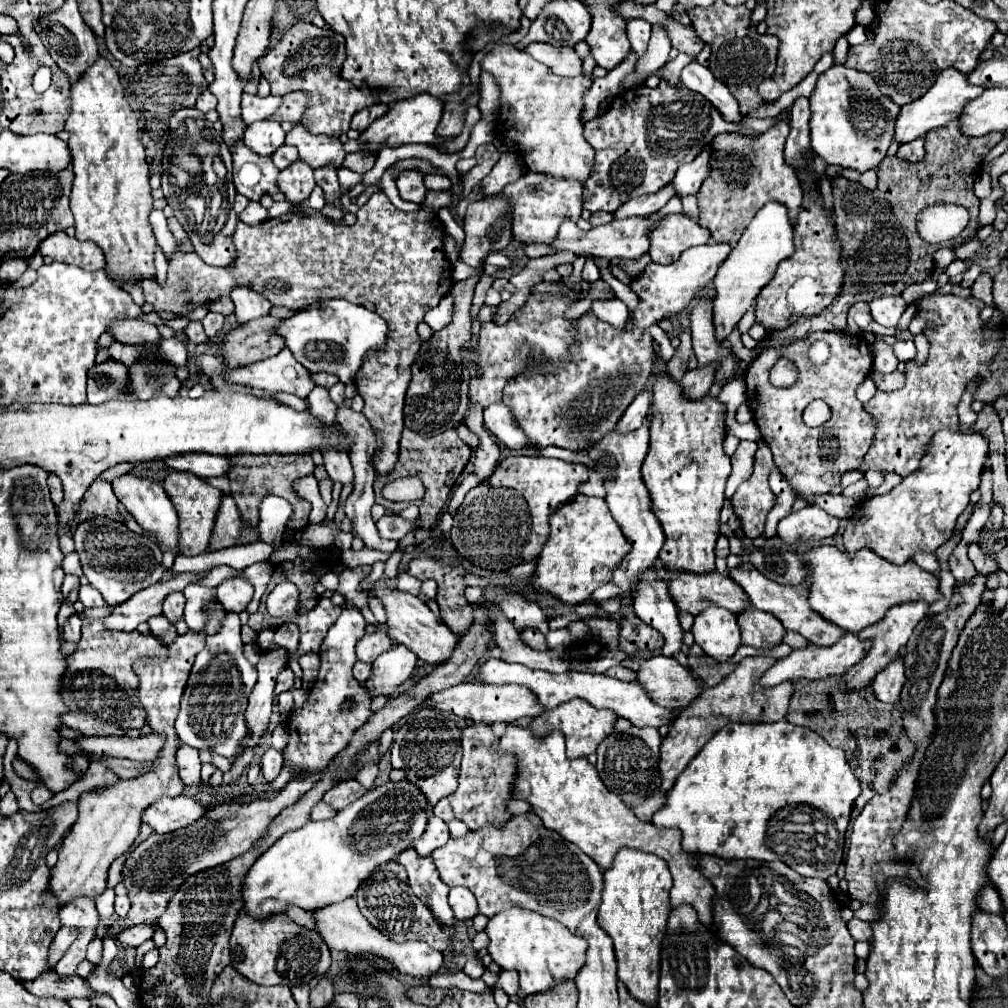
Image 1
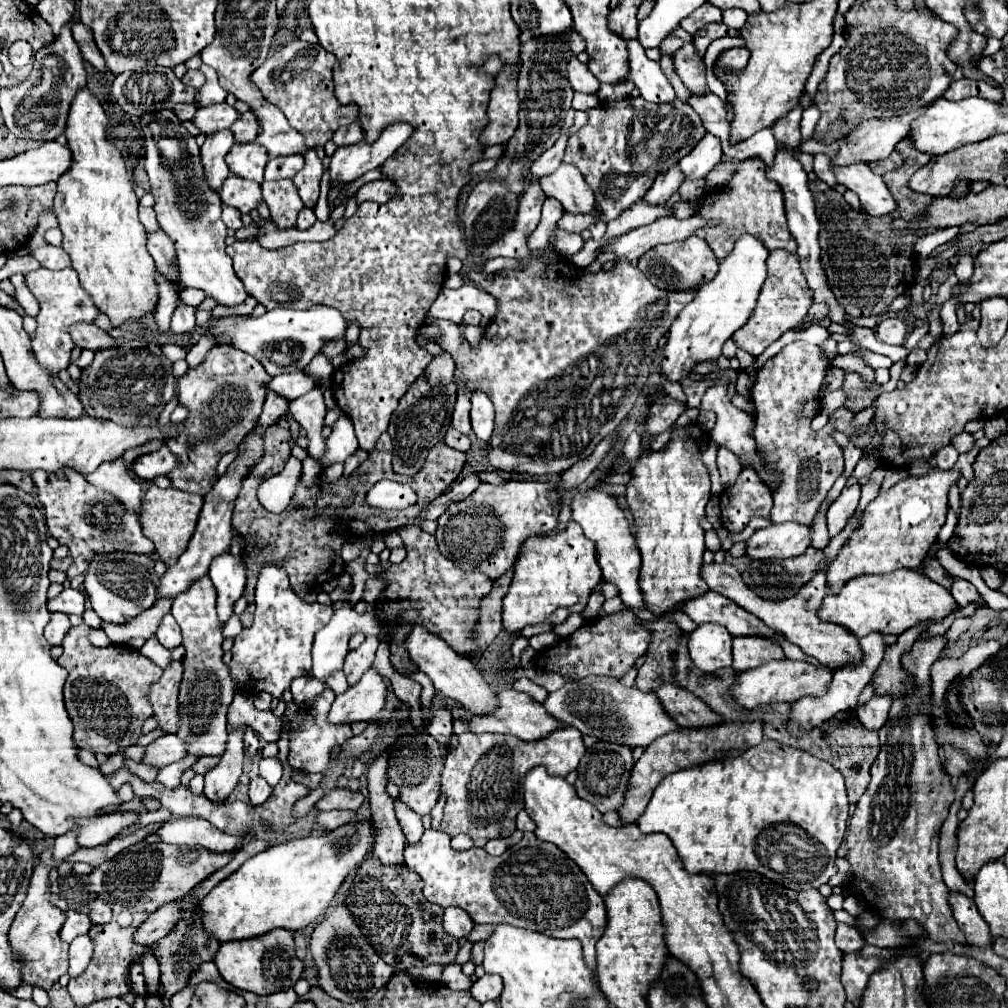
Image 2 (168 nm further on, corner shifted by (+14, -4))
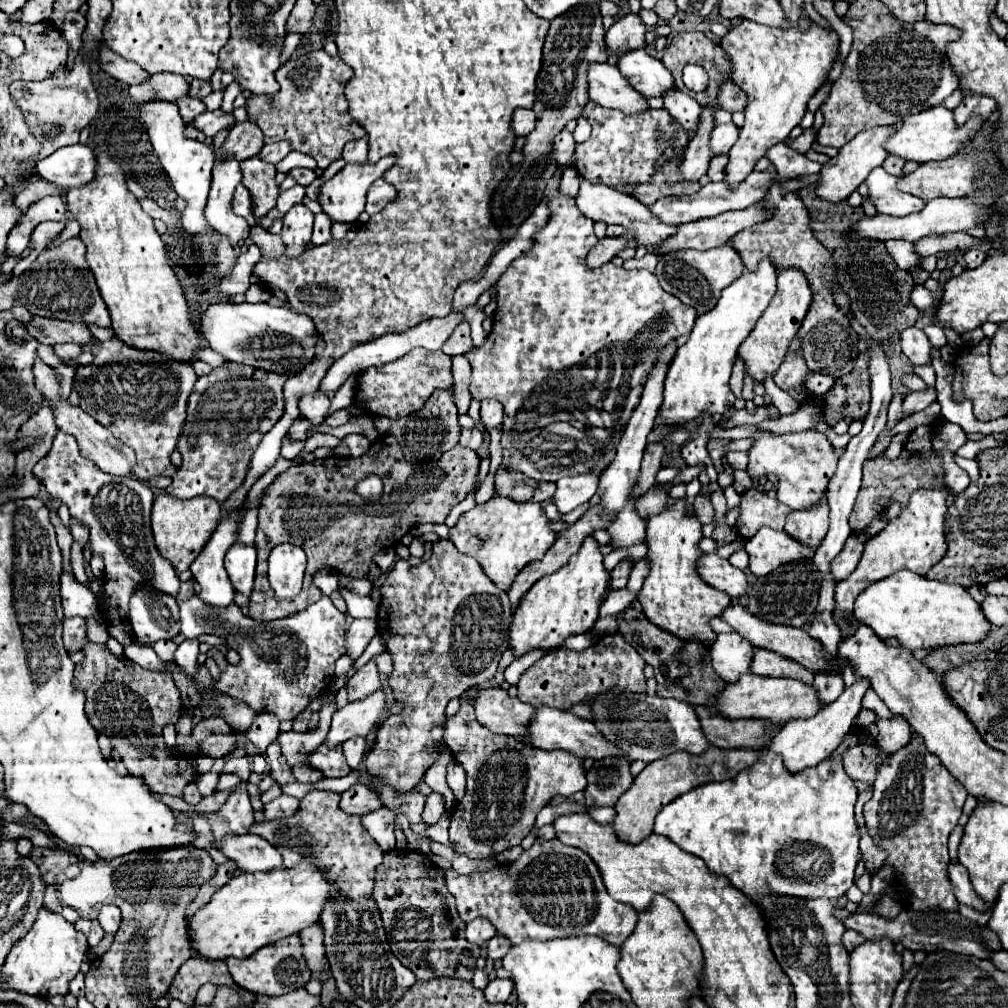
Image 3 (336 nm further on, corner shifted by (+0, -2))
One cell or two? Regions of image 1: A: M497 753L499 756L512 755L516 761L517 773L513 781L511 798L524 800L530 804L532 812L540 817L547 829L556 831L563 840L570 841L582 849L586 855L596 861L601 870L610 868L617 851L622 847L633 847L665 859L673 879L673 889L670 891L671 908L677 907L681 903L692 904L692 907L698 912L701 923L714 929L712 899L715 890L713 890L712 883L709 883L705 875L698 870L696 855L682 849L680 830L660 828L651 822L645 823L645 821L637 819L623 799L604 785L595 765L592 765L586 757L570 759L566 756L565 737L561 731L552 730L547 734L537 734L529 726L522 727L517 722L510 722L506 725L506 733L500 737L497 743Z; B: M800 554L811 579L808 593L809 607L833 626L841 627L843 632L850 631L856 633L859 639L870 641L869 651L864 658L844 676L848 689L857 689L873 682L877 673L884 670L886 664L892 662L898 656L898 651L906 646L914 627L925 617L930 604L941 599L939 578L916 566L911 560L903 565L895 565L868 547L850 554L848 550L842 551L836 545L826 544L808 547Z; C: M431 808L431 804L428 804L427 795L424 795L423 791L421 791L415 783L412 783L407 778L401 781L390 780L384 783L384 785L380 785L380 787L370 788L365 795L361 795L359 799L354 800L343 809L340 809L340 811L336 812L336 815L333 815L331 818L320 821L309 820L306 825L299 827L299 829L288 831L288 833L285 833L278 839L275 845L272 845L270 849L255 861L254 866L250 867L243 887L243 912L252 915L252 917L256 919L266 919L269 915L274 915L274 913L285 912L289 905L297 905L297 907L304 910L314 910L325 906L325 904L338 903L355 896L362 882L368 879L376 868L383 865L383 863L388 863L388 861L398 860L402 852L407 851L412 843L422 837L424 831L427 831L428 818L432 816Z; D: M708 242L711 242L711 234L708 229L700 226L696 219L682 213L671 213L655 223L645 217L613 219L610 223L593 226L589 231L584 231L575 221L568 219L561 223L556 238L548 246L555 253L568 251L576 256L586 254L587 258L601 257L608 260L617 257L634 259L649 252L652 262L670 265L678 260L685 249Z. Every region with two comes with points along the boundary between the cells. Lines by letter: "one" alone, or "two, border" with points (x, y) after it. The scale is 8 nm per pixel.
A: one
B: two, border (929, 604), (920, 599), (893, 604), (875, 622), (868, 624), (856, 633)
C: one
D: two, border (655, 223), (646, 233), (649, 251)

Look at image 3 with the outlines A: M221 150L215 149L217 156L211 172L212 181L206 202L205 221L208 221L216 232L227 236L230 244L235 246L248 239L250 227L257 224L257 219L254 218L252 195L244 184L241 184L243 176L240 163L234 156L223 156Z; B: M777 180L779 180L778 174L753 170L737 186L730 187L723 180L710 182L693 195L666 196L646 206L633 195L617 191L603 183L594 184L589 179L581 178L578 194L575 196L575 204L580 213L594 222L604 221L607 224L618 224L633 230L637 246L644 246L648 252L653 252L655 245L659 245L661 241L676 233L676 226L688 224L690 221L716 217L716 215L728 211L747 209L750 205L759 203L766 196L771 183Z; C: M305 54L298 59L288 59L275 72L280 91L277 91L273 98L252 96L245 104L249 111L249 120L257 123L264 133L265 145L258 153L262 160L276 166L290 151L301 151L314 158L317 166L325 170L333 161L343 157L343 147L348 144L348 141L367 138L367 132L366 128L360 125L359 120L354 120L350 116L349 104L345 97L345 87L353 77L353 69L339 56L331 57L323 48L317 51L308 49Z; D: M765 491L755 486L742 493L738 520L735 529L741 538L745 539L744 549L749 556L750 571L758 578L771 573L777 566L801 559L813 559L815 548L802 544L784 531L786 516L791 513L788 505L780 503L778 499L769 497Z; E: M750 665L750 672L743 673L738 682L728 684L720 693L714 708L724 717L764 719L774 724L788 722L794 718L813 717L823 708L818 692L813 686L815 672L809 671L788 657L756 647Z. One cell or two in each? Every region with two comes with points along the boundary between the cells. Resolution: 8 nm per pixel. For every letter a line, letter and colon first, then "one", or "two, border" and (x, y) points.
A: two, border (240, 184), (233, 191), (231, 206), (232, 210), (250, 226)
B: two, border (648, 206), (647, 208), (662, 222), (675, 226)
C: two, border (265, 144), (285, 139), (292, 149)
D: two, border (783, 530), (763, 526), (750, 538), (745, 539)
E: two, border (750, 672), (762, 676), (795, 677), (812, 684)

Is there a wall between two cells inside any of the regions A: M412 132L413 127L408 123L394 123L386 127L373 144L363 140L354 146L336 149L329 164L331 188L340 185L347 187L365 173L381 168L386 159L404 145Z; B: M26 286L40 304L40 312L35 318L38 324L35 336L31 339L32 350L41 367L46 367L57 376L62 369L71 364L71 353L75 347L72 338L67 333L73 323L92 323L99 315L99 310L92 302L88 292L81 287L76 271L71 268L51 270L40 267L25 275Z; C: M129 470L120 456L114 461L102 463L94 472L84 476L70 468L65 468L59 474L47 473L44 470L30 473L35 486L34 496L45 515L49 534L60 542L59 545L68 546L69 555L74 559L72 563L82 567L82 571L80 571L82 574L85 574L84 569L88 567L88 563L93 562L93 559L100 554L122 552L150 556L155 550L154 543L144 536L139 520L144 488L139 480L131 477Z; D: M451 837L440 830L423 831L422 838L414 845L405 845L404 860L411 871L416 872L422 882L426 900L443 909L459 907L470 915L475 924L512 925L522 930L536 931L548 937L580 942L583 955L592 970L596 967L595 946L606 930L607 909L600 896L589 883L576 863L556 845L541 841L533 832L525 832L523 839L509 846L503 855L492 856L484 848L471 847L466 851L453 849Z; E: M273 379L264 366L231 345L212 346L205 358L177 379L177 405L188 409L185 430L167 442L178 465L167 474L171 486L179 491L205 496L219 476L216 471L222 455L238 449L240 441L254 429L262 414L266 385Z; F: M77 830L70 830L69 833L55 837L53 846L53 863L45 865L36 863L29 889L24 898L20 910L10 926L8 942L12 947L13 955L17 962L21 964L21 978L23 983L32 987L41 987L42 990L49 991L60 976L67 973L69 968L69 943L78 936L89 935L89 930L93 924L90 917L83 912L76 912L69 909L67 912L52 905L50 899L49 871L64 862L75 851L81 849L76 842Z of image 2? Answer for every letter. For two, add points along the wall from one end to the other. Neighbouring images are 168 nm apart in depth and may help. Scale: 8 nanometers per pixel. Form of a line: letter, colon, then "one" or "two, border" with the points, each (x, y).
A: one
B: one
C: two, border (84, 476), (88, 482), (108, 491), (127, 508), (132, 508), (138, 513)
D: one
E: one
F: two, border (66, 912), (59, 936), (68, 943)

